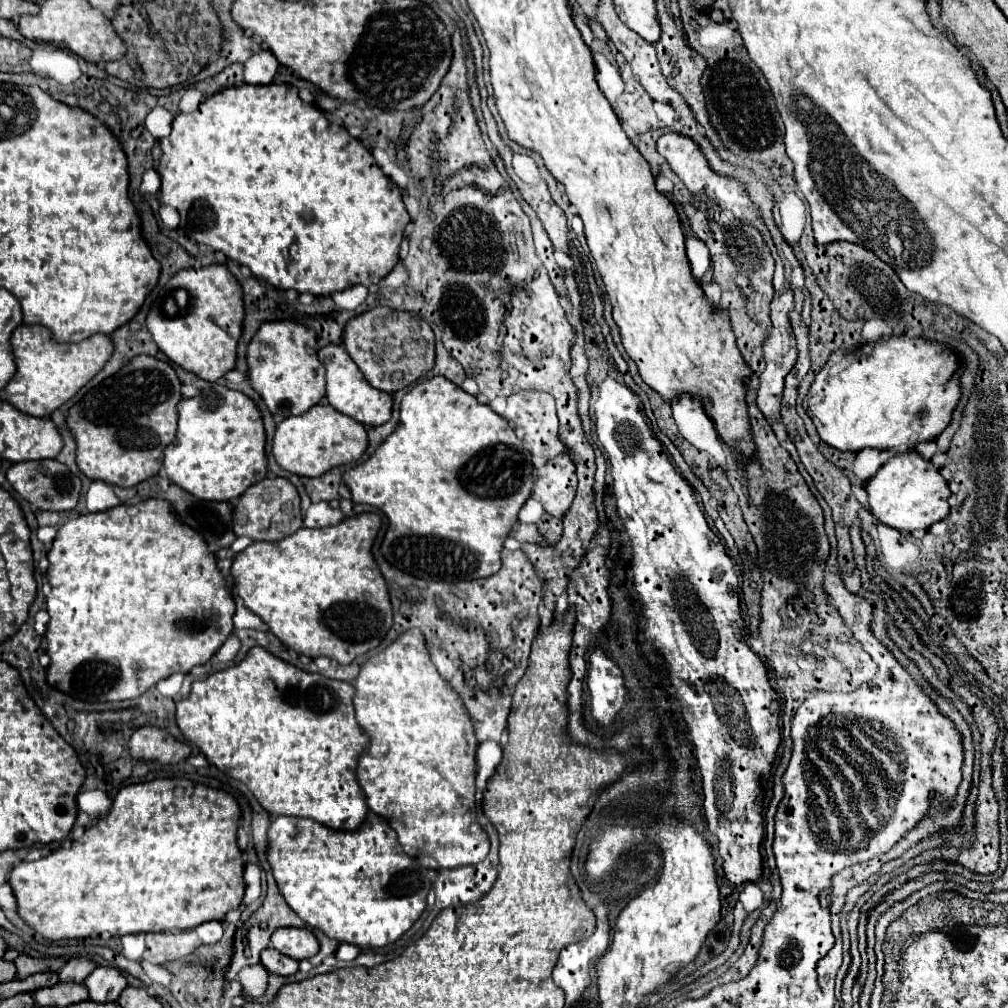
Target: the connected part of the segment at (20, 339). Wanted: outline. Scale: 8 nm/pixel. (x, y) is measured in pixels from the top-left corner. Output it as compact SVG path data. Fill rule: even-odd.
M20 325L12 335L16 357L16 375L6 385L6 401L32 417L50 417L62 403L72 399L112 357L114 343L110 335L96 333L82 343L58 343L44 325Z

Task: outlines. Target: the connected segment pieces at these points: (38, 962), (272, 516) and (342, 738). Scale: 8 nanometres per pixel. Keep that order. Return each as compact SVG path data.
M18 955L18 959L14 963L16 963L16 969L18 969L18 979L26 979L28 975L34 975L34 973L40 973L40 971L50 971L50 961L42 959L42 957L34 959L30 955Z
M266 477L252 485L234 507L234 521L232 529L236 535L248 535L254 541L280 541L290 537L302 527L302 513L300 513L300 495L296 487L284 477Z
M254 647L242 663L194 681L190 695L176 705L176 721L184 737L222 773L246 783L272 817L308 817L332 829L356 831L368 815L366 795L356 781L356 767L370 737L354 717L352 699L354 687L348 681L306 673L264 647Z

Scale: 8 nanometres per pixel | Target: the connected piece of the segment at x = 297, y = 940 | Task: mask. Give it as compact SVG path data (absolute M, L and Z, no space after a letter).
M282 927L272 933L272 947L292 959L310 959L318 953L318 939L310 929L298 927Z

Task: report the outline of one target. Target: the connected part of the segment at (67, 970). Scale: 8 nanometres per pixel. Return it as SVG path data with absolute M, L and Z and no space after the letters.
M74 957L74 959L70 959L70 961L58 971L58 977L60 977L60 981L64 981L64 983L82 983L82 981L92 973L94 967L96 967L96 965L94 965L90 959L86 959L86 957Z

